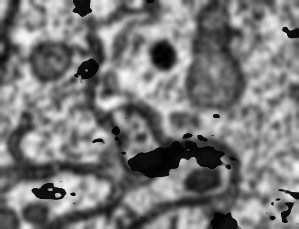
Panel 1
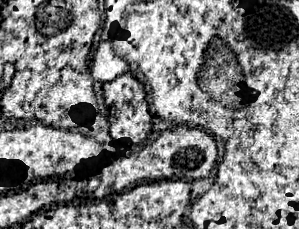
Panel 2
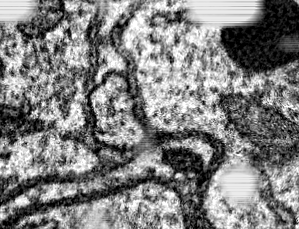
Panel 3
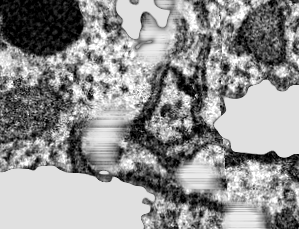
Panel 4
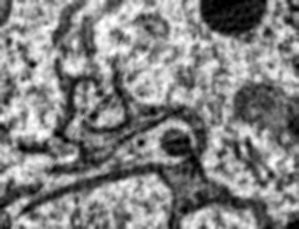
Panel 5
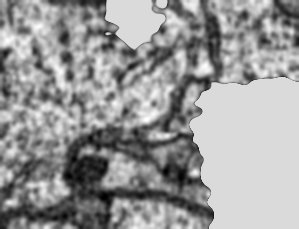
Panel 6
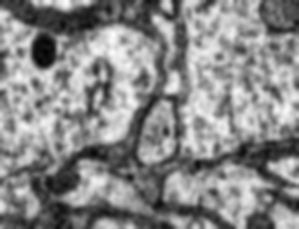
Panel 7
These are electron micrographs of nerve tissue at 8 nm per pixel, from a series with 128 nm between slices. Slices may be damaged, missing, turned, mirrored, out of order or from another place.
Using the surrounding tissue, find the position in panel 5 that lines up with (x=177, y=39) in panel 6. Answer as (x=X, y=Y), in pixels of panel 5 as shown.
(x=110, y=40)

